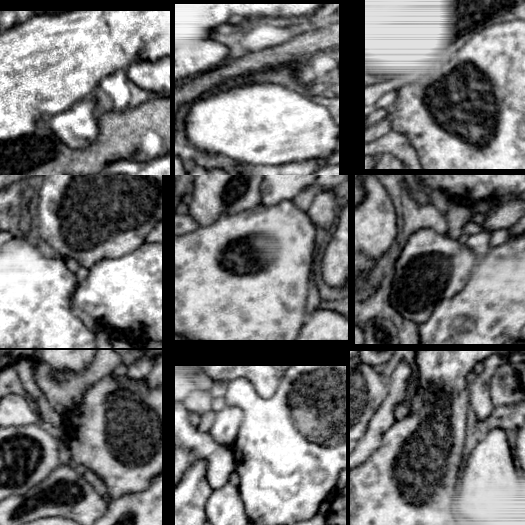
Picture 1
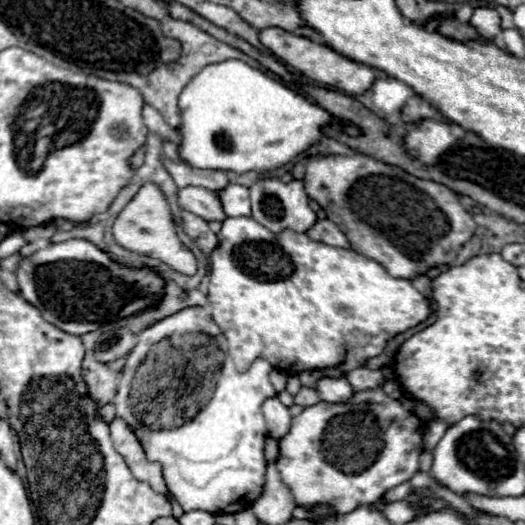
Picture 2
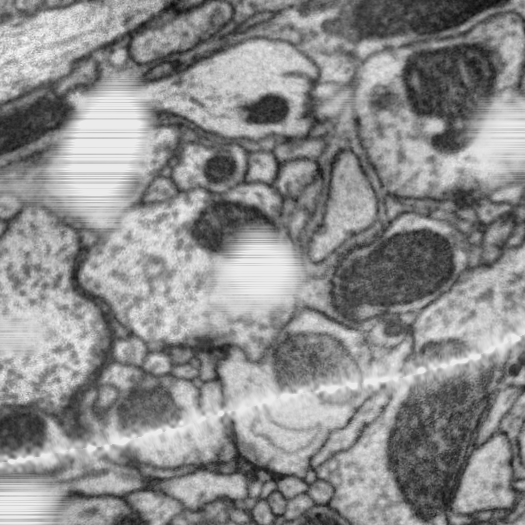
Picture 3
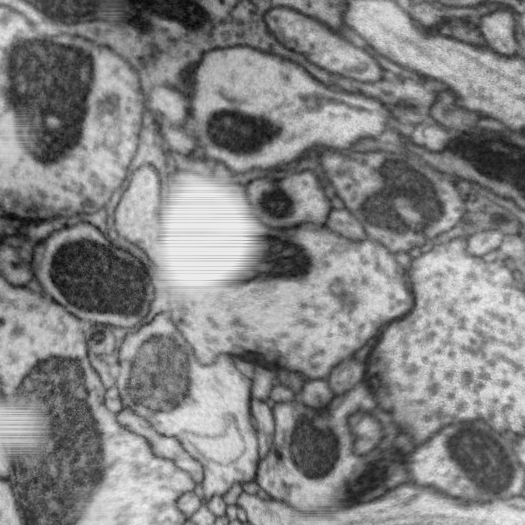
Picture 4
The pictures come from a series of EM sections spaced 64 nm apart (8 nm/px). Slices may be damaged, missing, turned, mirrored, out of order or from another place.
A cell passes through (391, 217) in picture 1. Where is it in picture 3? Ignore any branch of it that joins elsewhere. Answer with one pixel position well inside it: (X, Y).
(352, 205)

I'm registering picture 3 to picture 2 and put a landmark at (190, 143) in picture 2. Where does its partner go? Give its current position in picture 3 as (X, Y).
(311, 112)

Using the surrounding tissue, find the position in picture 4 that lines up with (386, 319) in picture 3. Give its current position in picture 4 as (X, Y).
(105, 323)

